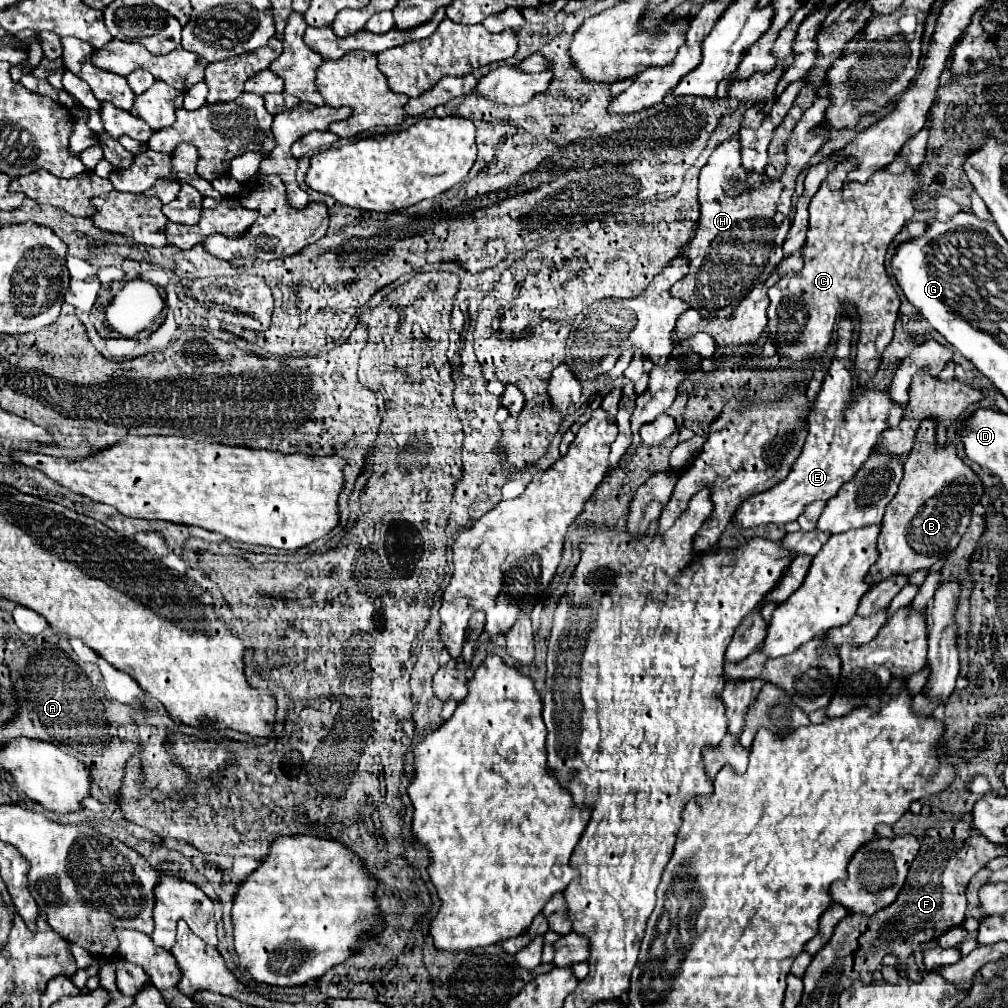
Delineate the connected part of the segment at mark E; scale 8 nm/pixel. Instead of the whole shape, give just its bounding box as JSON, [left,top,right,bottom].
[735,314,903,528]

